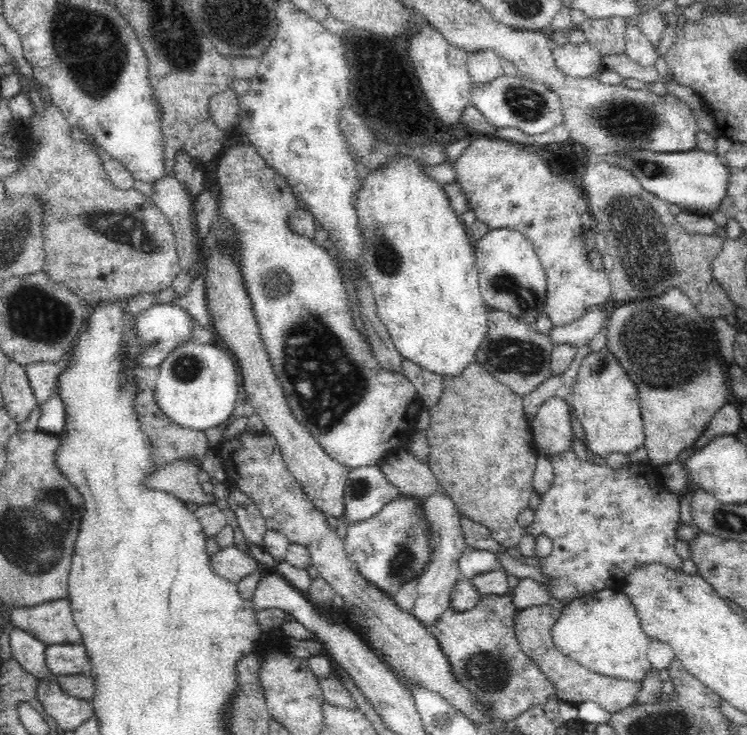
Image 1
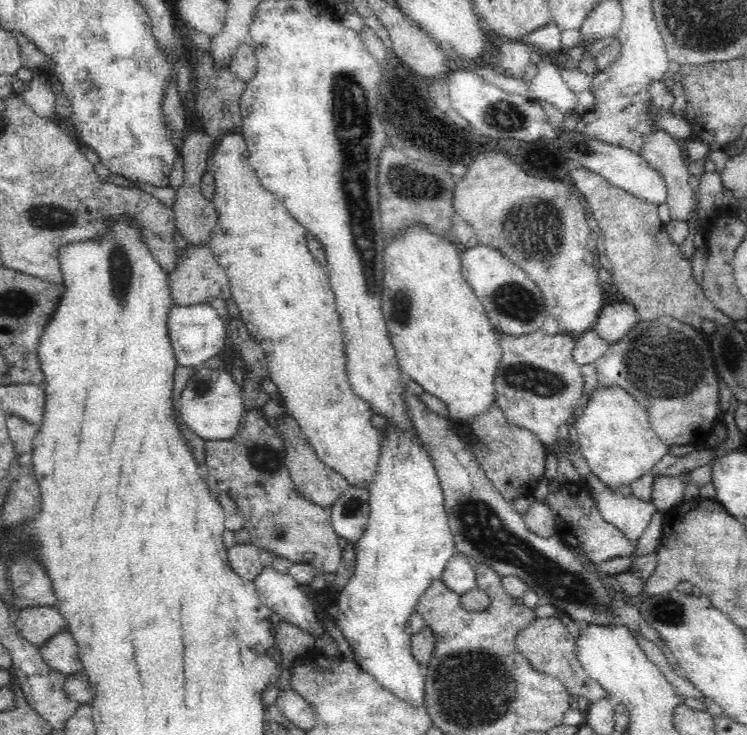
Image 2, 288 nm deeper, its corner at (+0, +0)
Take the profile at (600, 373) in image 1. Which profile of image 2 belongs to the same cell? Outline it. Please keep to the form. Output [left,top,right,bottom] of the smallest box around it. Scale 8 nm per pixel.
[576,388,672,492]

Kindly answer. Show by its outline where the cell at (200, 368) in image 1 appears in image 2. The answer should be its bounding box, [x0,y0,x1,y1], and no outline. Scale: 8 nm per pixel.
[180,368,246,442]

